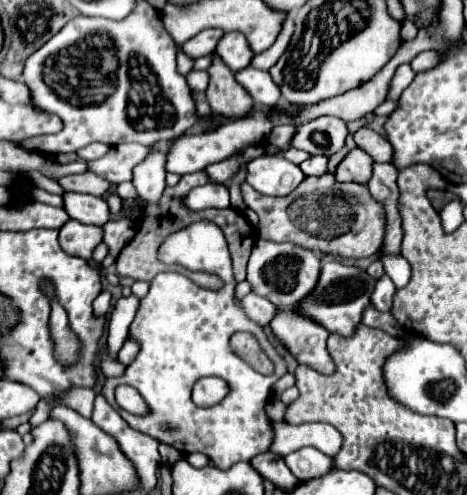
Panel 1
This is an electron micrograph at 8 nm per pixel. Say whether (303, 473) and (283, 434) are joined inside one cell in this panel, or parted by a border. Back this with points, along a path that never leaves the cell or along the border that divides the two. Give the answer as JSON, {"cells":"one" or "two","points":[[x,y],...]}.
{"cells":"two","points":[[283,458],[287,454],[293,453],[295,450],[307,446],[315,447],[316,449],[322,451],[322,453],[325,453],[328,457],[332,458]]}

